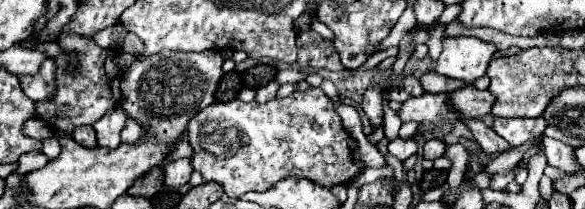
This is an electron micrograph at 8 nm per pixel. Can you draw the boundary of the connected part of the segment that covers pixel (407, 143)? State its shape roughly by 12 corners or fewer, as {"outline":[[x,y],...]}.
{"outline":[[395,138],[389,152],[403,162],[417,152],[415,138]]}

